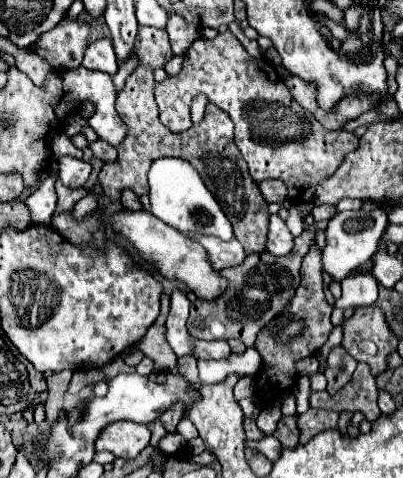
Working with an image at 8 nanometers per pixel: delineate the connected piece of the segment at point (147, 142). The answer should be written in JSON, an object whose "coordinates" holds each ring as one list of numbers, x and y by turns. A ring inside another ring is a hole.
{"coordinates":[[141,26,135,52,139,56,139,68,127,78,123,90,117,96,117,112,127,126,127,134,123,142,117,146,117,160,105,164,99,174,99,184,103,192,111,200,119,200,119,192,123,188,131,188,133,192,143,196,149,192,149,184,147,184,149,166,157,158,161,156,183,158,193,164,193,168,201,174,211,194,217,198,221,210,225,212,225,216,233,226,235,238,245,248,245,254,249,256,255,252,263,252,271,214,267,210,265,198,261,196,259,184,251,178,247,170,247,162,243,160,239,148,233,142,233,124,229,124,221,116,221,148,207,148,209,146,207,140,211,140,211,136,205,134,173,134,167,126,161,124,159,108,153,96,153,68,163,68,163,64,173,56,167,32]]}

